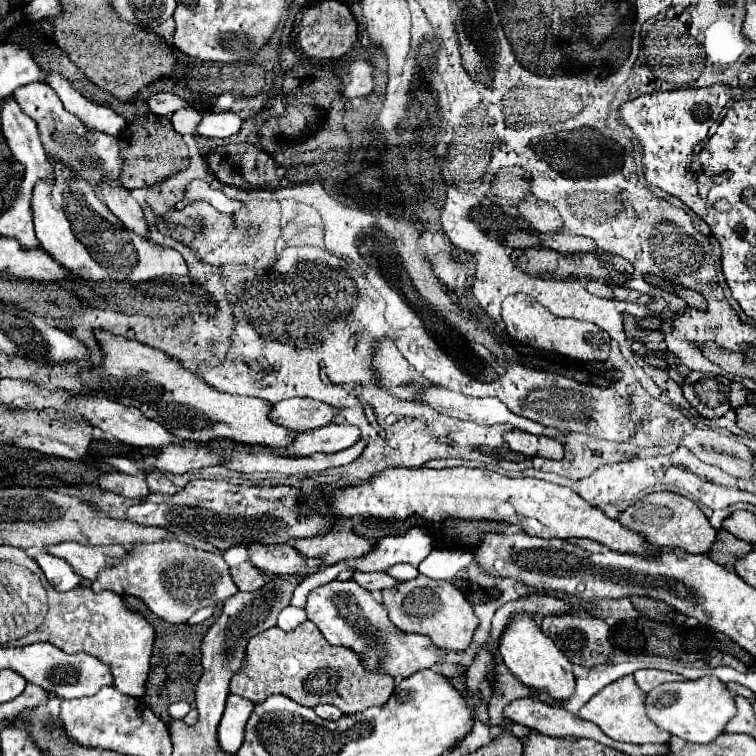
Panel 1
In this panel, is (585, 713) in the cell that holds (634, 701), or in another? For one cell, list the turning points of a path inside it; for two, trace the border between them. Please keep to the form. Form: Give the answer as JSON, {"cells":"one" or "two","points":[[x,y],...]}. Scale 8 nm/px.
{"cells":"one","points":[[611,709]]}

